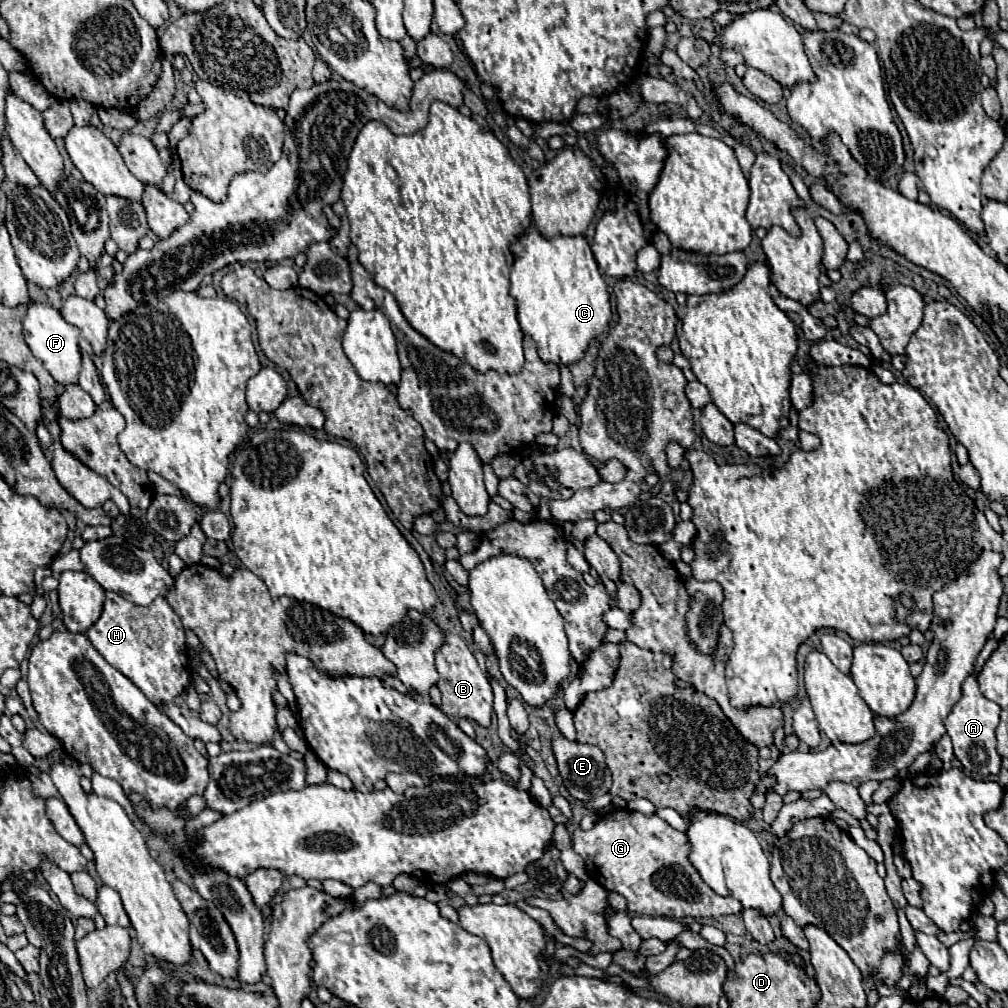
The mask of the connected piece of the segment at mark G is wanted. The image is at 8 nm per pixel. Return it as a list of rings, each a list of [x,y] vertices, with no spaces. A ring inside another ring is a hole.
[[[612,808],[606,816],[598,818],[590,830],[582,830],[580,826],[572,834],[574,852],[580,854],[586,862],[588,876],[602,884],[608,892],[616,892],[626,898],[628,910],[640,916],[666,916],[666,918],[722,918],[728,914],[740,914],[742,904],[734,896],[718,896],[698,874],[698,870],[690,864],[686,856],[686,834],[674,830],[656,814],[632,812],[626,808]]]

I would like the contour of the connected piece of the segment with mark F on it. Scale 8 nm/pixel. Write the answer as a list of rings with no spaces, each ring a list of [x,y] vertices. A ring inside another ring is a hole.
[[[30,302],[22,326],[24,326],[24,338],[26,338],[28,348],[42,362],[42,366],[50,372],[50,376],[62,386],[76,382],[78,368],[80,368],[78,330],[72,324],[68,324],[62,318],[62,314],[56,308],[52,308],[48,302]]]

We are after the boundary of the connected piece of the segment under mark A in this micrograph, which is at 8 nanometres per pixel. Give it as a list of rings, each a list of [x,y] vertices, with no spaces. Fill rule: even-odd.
[[[970,674],[962,684],[962,700],[952,708],[948,718],[944,720],[948,736],[954,744],[954,756],[962,762],[964,772],[976,778],[998,776],[1000,774],[1000,756],[996,752],[996,736],[994,730],[1000,722],[1000,708],[996,702],[990,702],[978,686],[978,676]]]

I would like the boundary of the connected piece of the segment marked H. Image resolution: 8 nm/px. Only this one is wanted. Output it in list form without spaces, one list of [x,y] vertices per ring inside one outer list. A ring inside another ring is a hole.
[[[106,592],[104,610],[86,636],[102,658],[130,678],[132,684],[136,684],[140,692],[154,704],[172,702],[190,686],[184,628],[178,614],[162,596],[158,596],[150,606],[136,606],[116,592]]]

